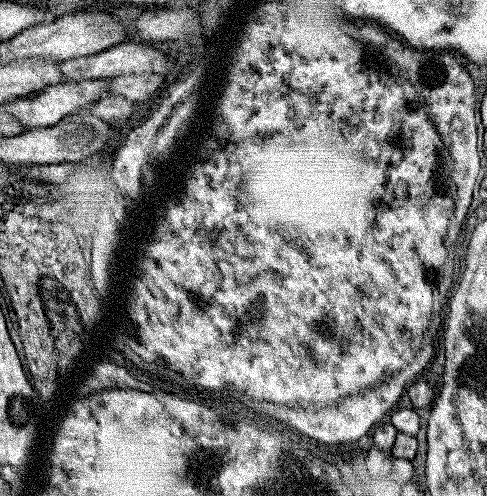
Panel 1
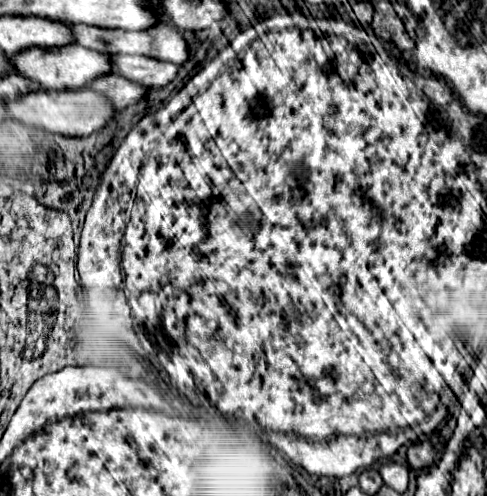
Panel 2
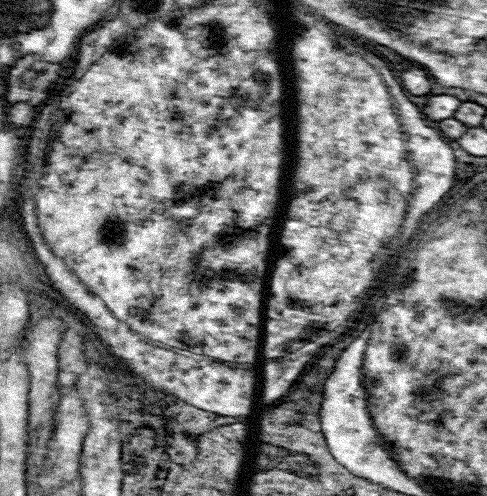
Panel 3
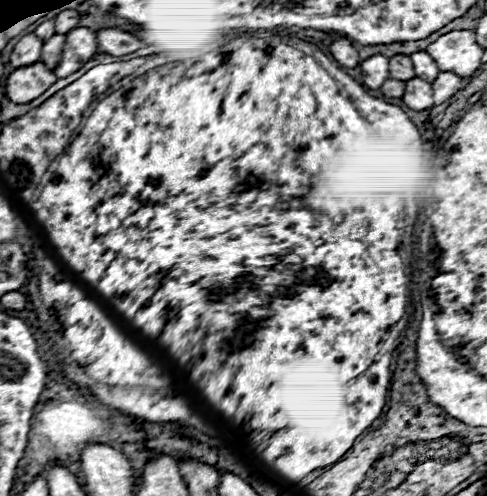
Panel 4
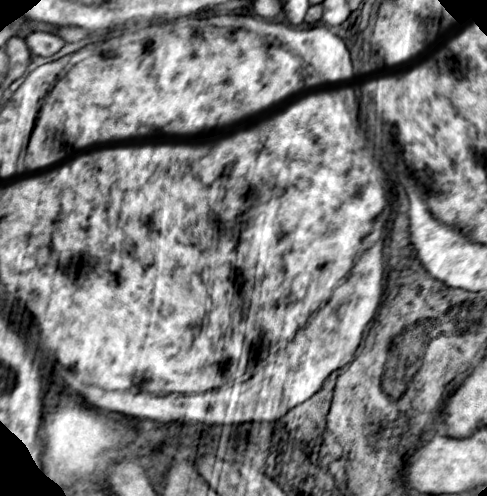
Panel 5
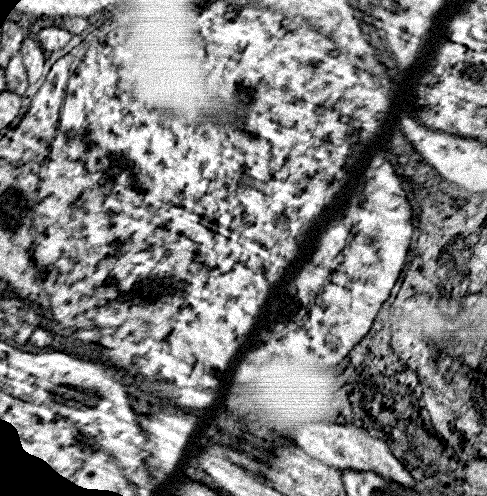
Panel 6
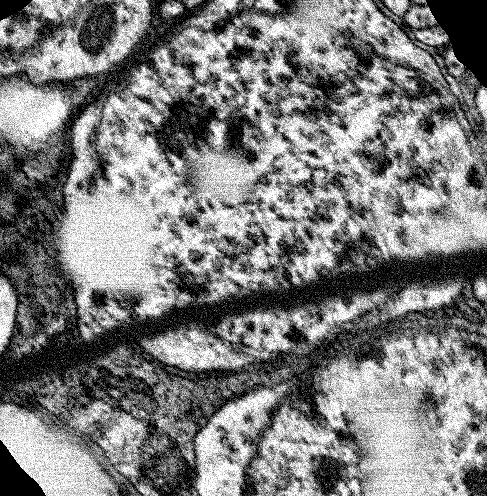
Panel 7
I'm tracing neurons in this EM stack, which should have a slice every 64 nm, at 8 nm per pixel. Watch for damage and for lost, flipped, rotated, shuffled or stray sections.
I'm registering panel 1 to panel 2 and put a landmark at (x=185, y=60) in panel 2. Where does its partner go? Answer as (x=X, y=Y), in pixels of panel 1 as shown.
(x=152, y=74)

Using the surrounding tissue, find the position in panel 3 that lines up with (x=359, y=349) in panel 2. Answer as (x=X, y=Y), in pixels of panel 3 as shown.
(x=309, y=133)

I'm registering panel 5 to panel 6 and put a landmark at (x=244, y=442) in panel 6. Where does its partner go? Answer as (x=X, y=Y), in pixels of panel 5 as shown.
(x=169, y=477)

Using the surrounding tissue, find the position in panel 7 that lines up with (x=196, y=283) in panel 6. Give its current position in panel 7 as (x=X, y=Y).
(x=194, y=159)

